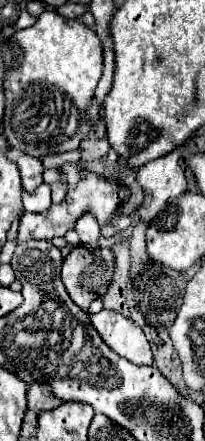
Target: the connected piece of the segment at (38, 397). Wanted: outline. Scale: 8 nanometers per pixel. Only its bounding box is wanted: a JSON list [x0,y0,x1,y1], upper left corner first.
[28,385,64,415]

